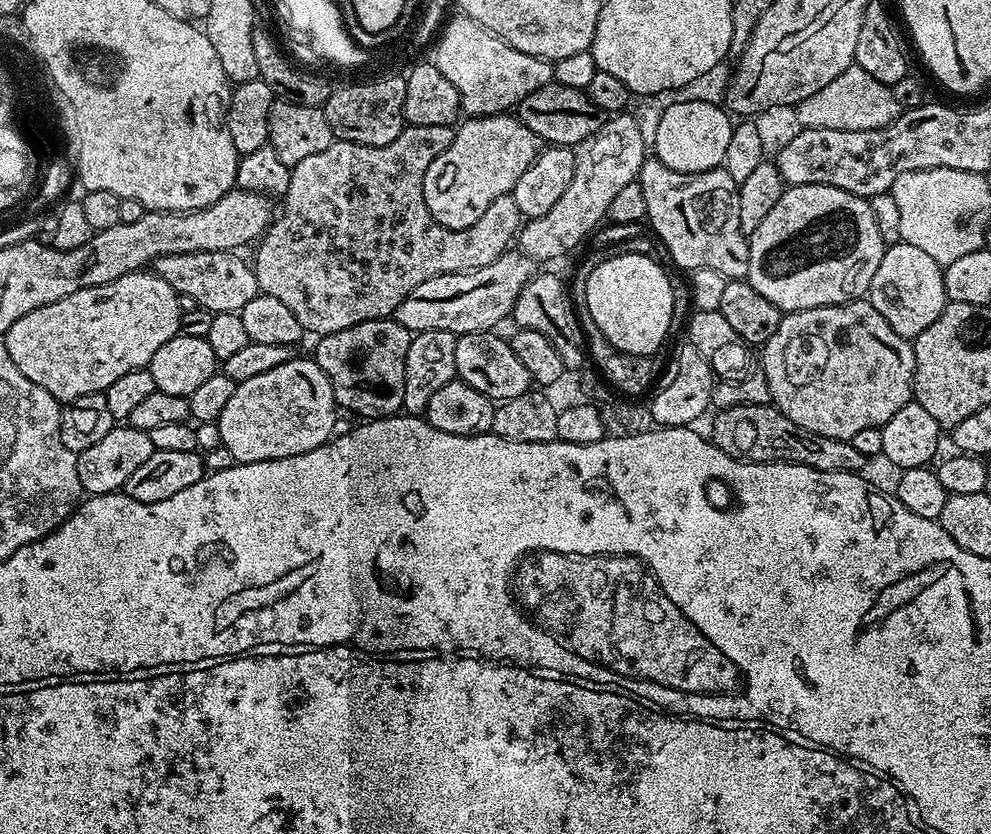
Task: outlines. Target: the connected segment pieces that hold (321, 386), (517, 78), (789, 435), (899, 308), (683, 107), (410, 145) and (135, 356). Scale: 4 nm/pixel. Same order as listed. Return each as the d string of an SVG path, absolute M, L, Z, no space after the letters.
M293 358L274 366L274 370L237 383L218 421L219 443L234 454L237 464L306 454L332 439L337 431L336 412L338 405L330 378L326 378L315 359Z
M456 14L456 17L450 20L439 29L440 41L436 44L434 63L438 70L442 70L442 74L446 74L449 82L454 82L465 117L498 116L507 113L520 105L526 94L534 94L534 90L553 83L552 64L549 61L530 54L522 54L522 50L514 50L514 46L507 44L501 36L494 35L489 28L481 26L474 18Z
M772 404L758 406L734 406L721 408L712 420L710 439L730 458L749 464L801 464L823 472L863 473L866 458L854 450L851 440L826 438L826 434L814 434L814 430L802 430L798 422L790 422Z
M903 242L887 245L882 262L878 262L874 282L870 282L868 287L866 299L874 306L874 310L878 310L878 314L882 314L882 318L886 318L886 322L890 322L890 326L894 326L899 336L904 336L911 342L918 334L922 334L922 330L926 330L926 326L930 326L930 322L934 322L934 318L938 318L938 314L942 314L945 304L949 301L944 285L944 269L941 264L934 262L934 258L930 258L930 254L918 250L918 246Z
M682 100L668 105L656 124L655 157L682 173L705 172L723 165L734 122L731 115L717 104L708 100Z
M409 124L401 130L398 138L394 138L394 142L386 142L386 146L366 146L365 144L355 144L349 140L333 139L332 144L326 146L326 150L320 151L319 154L310 154L310 158L295 164L290 174L290 186L282 197L284 209L281 212L279 209L278 215L268 225L268 231L260 237L255 245L257 248L254 271L260 292L270 298L278 298L278 302L284 303L292 311L294 318L298 318L298 322L304 328L305 333L316 332L315 335L321 337L334 334L338 330L346 330L350 326L358 326L358 322L391 317L395 313L396 307L402 302L402 298L406 298L406 294L410 294L410 290L414 290L414 286L422 286L422 282L426 282L426 278L434 278L438 274L469 272L475 268L490 266L490 262L494 262L504 252L509 251L517 239L522 227L518 202L514 202L511 194L502 198L494 198L492 205L486 209L486 214L482 214L482 218L478 218L478 222L474 222L474 226L470 226L466 230L450 230L446 226L434 222L430 210L426 210L426 198L422 194L422 182L426 170L430 170L430 162L434 162L434 158L438 158L438 154L442 154L442 150L446 150L446 146L450 142L454 142L454 128L451 124L446 126L414 126Z
M141 270L126 274L114 282L106 282L102 286L90 286L86 290L77 290L67 298L58 298L58 302L38 306L38 310L30 310L30 314L22 314L22 318L18 318L18 322L14 322L14 326L10 326L10 330L3 333L2 343L6 346L10 358L14 358L14 366L18 366L18 370L22 370L22 374L26 374L26 378L30 378L30 382L34 382L34 386L42 386L42 390L49 392L58 401L71 402L91 392L104 393L111 384L118 382L118 378L122 378L122 374L130 374L130 370L147 368L150 358L154 358L154 353L161 346L166 346L166 342L170 342L170 338L181 335L181 311L182 297L180 293L174 290L174 286L170 286L170 282L166 282L166 278L157 276L155 271Z

